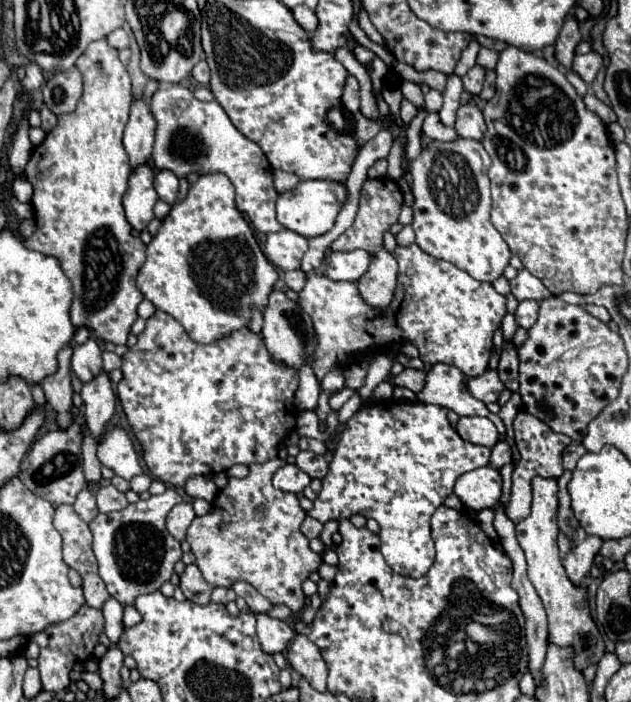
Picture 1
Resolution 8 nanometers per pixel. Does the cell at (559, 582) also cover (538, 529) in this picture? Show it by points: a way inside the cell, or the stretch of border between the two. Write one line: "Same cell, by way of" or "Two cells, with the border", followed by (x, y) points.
Same cell, by way of (542, 557)

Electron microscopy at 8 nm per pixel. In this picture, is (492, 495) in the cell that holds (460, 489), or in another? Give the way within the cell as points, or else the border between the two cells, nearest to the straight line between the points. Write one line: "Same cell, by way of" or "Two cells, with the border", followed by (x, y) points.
Same cell, by way of (490, 493)

